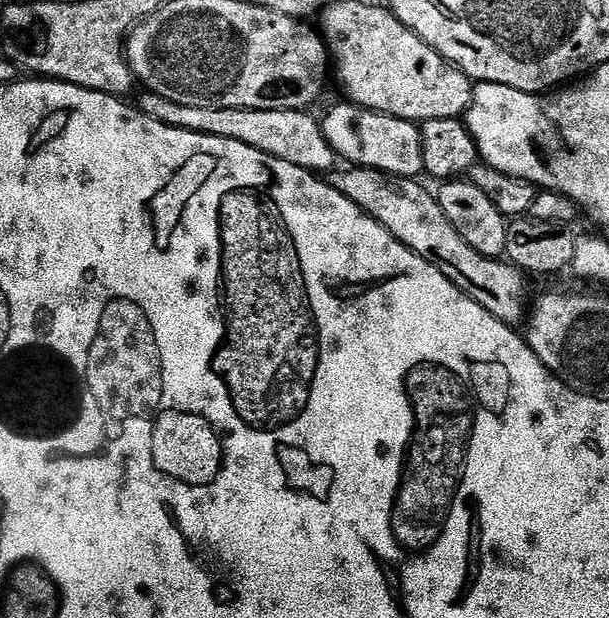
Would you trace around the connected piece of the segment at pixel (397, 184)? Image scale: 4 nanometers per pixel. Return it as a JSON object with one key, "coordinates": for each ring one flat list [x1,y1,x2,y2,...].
{"coordinates":[[350,166,345,169,349,171,341,170,334,170,328,176,329,186,335,188,339,193,343,193,343,197,347,197,347,201,359,205,359,209,366,211,372,219,379,221,379,225,386,227,403,246,411,249,419,257,423,257,423,261,435,265,435,269,439,269,439,273,443,273,443,277,447,277,447,281,451,281,467,297,471,297,476,303,483,305,483,309,487,309,487,313,491,313,499,321,515,325,519,319,526,318,526,276,508,261,483,257,479,253,475,253,475,249,471,249,471,245,467,245,467,241,463,241,463,237,459,237,459,233,455,233,455,225,451,225,451,221,447,221,436,194,432,190,428,191,423,184,417,183,421,181,416,178,404,179,398,175,389,175,386,171,376,171,370,167]]}

